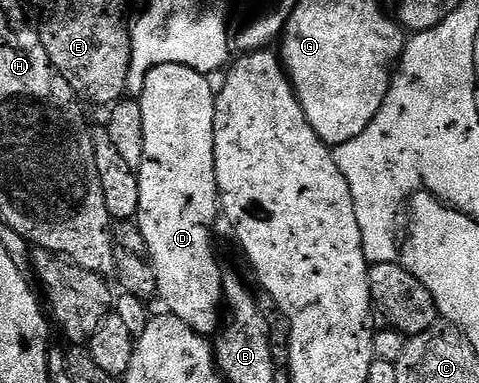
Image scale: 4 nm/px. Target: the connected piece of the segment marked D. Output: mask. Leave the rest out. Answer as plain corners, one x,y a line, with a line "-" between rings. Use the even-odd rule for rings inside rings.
158,65
157,67
153,67
150,69
146,75
141,78
141,85
143,85
143,94
137,97
139,106
141,107
141,120
145,123
145,143
144,143
144,159
143,162
140,163
137,168
137,172
139,175
139,186
141,187
141,207
139,208
139,215
137,218
137,224
139,226
139,230
141,231
141,235
145,235
145,243
149,247
149,255
151,256
151,262
153,263
153,271
157,275
157,287
159,288
159,292
157,294
158,300
163,300
165,304
166,312
172,313
177,319
181,319
181,323
185,323
190,329
193,330
194,333
201,333
204,335
211,335
216,332
220,328
221,320
219,321
219,309
221,313
221,306
224,304
223,300
223,279
225,276
224,270
219,270
219,265
215,262
215,245
211,242
211,229
210,225
214,223
215,216
218,218
221,213
221,206
219,203
219,188
217,187
217,175
215,174
215,99
217,96
216,90
213,88
211,90
211,85
206,76
201,74
196,69
190,69
185,65

